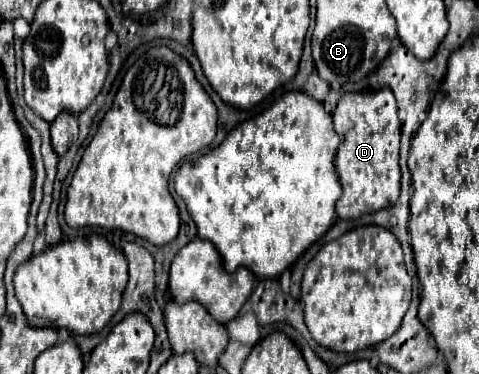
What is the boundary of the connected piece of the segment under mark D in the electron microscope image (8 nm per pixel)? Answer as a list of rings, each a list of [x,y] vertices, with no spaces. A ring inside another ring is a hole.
[[[389,88],[379,92],[349,92],[339,100],[333,116],[335,132],[341,136],[335,166],[343,196],[337,202],[341,220],[355,220],[363,214],[389,208],[399,198],[399,138],[401,122],[397,118],[395,96]]]

